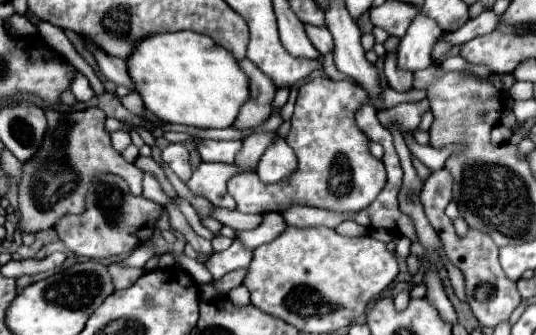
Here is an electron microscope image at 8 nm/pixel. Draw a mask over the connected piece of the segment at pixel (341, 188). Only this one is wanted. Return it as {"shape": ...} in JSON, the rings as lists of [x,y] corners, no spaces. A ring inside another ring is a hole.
{"shape":[[[315,78],[299,88],[295,102],[295,112],[291,118],[291,130],[287,134],[287,144],[297,156],[297,168],[289,180],[275,184],[263,184],[253,172],[251,178],[237,174],[229,180],[229,194],[237,202],[237,210],[245,214],[283,214],[293,204],[327,208],[333,212],[359,212],[369,206],[379,190],[385,186],[385,166],[381,160],[371,156],[369,138],[359,130],[355,122],[355,112],[363,104],[377,108],[389,108],[404,102],[418,102],[426,97],[424,90],[395,92],[385,88],[379,98],[371,98],[365,88],[351,80],[329,80]]]}

